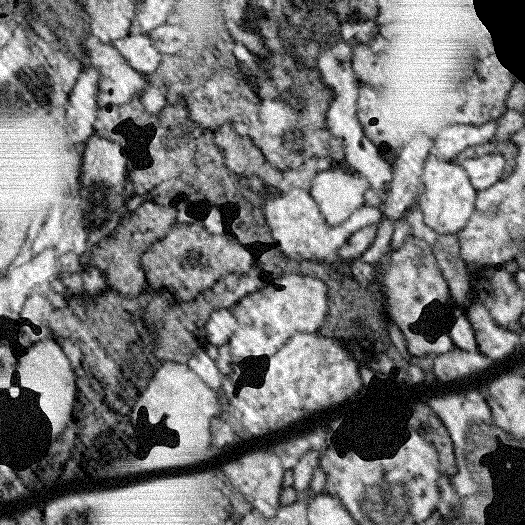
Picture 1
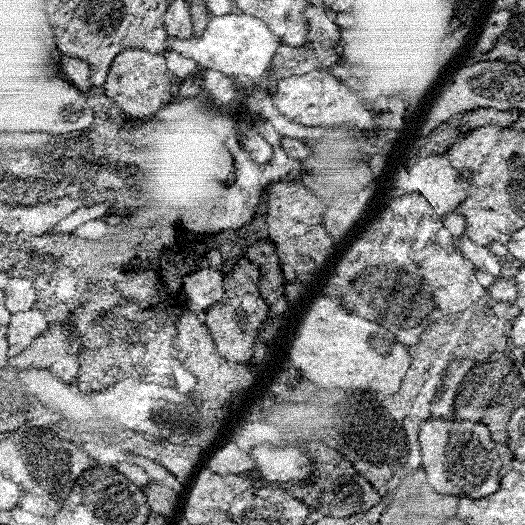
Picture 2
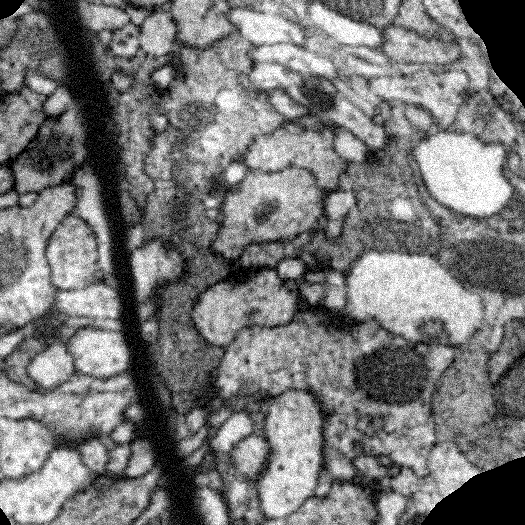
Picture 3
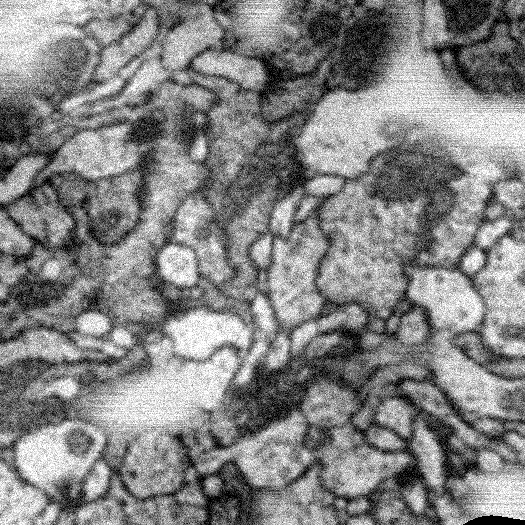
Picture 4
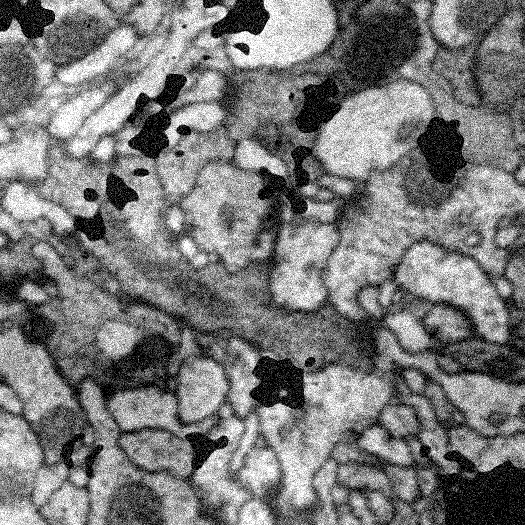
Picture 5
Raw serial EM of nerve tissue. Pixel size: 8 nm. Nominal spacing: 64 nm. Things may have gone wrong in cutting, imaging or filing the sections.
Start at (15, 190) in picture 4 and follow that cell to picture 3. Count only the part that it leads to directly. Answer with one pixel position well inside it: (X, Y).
(261, 29)

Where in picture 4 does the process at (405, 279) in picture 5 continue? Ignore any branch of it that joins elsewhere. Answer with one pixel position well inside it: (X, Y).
(449, 296)

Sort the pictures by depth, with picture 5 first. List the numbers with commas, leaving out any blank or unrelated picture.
5, 3, 1, 2, 4

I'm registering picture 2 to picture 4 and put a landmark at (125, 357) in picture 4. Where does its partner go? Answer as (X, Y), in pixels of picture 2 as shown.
(125, 193)

